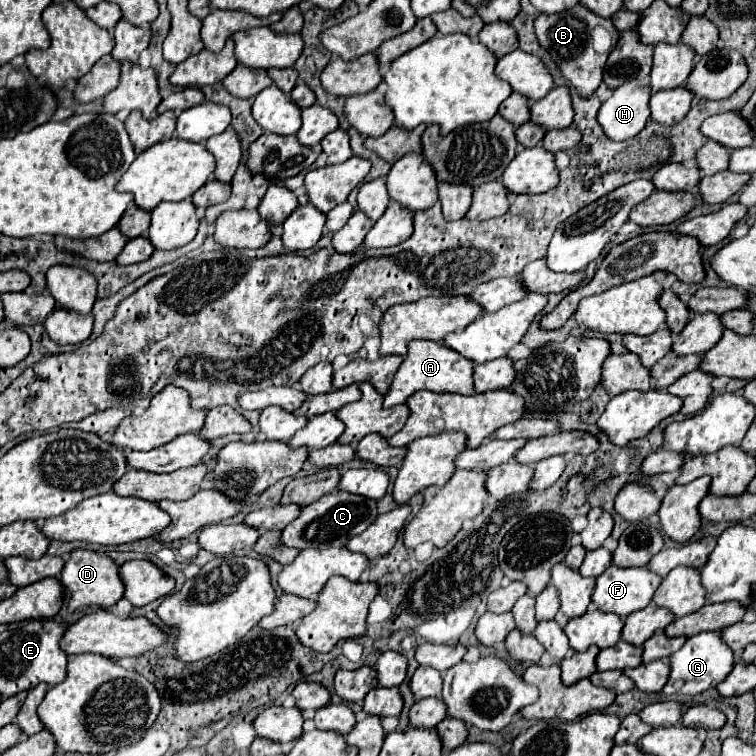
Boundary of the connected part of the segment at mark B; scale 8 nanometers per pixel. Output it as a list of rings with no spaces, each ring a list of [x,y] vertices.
[[[576,5],[570,11],[562,11],[556,15],[540,15],[534,21],[536,37],[540,45],[552,55],[552,59],[558,63],[562,75],[580,91],[582,97],[592,95],[598,85],[602,83],[602,71],[608,55],[600,55],[592,47],[592,31],[596,25],[612,25],[612,19],[602,19],[588,11],[584,5]]]

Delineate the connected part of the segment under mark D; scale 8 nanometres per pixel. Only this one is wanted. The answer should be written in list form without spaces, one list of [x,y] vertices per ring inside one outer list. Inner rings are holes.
[[[74,549],[70,553],[70,559],[64,563],[60,571],[60,583],[64,585],[64,605],[74,611],[84,605],[100,605],[100,607],[112,607],[118,599],[122,599],[122,581],[118,577],[118,565],[108,557],[94,553],[90,549]]]

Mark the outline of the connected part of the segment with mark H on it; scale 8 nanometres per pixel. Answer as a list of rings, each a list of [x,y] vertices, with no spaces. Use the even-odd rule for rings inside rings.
[[[646,79],[644,81],[628,81],[624,85],[620,85],[618,89],[614,89],[612,97],[602,103],[600,113],[598,113],[598,121],[604,129],[604,133],[612,141],[626,141],[626,139],[632,139],[634,135],[638,135],[644,129],[646,119],[650,117],[650,107],[648,107],[650,95],[652,95],[652,89]]]

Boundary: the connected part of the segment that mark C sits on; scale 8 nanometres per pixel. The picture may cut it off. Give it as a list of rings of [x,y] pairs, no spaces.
[[[334,491],[334,493],[322,495],[318,501],[306,505],[300,511],[300,515],[290,525],[286,525],[282,529],[280,539],[286,547],[294,547],[294,549],[344,547],[344,543],[350,537],[360,535],[366,527],[370,527],[376,521],[376,517],[378,517],[378,513],[376,513],[376,501],[374,499],[348,495],[346,491]]]

